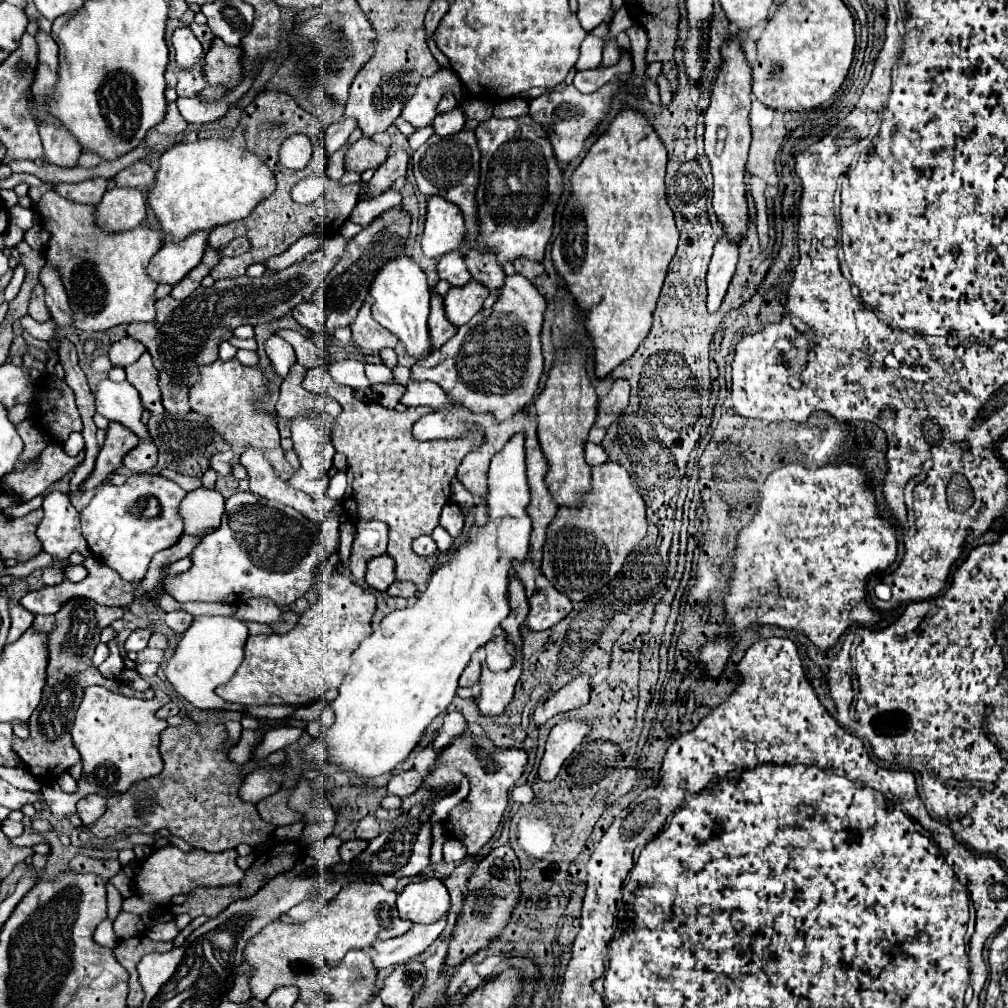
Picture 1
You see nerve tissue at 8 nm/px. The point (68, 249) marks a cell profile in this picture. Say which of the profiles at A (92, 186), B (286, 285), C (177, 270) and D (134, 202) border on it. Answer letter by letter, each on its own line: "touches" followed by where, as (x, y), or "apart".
A: touches (71, 200)
B: touches (148, 320)
C: touches (149, 261)
D: touches (108, 232)

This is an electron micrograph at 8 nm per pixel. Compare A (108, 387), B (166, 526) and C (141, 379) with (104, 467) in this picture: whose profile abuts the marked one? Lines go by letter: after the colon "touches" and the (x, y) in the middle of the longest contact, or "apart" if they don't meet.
A: touches (127, 428)
B: touches (102, 484)
C: apart

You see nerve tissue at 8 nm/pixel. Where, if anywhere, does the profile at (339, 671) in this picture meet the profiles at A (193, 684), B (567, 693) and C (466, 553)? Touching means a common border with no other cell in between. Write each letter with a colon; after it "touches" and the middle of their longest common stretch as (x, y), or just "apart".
A: touches (239, 703)
B: apart
C: touches (350, 659)

